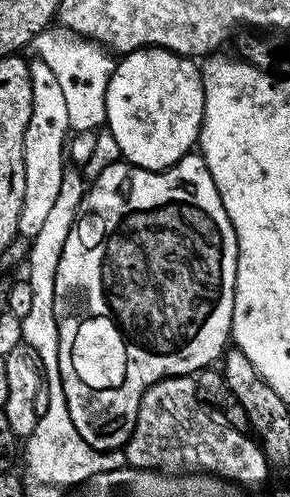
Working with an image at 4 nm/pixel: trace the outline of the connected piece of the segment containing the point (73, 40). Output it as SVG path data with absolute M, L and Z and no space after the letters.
M53 25L35 35L22 49L29 59L38 59L54 72L66 101L67 121L72 132L94 132L105 125L106 91L116 60L102 46L88 41L62 25Z

